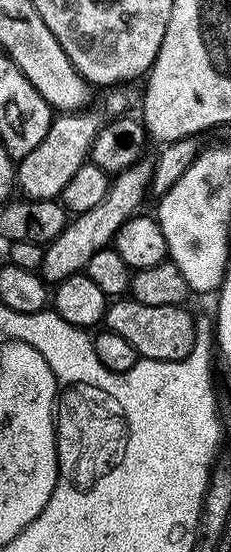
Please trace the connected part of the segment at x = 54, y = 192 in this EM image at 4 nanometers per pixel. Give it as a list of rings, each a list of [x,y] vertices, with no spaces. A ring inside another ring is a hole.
[[[94,110],[83,114],[62,114],[53,119],[47,135],[28,156],[17,163],[16,186],[25,197],[32,200],[54,200],[64,192],[64,184],[72,180],[76,168],[80,168],[90,157],[92,142],[102,131],[104,118]]]

